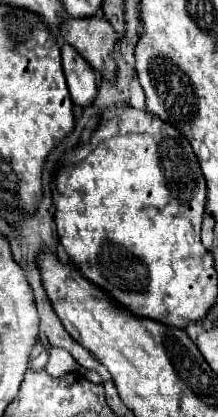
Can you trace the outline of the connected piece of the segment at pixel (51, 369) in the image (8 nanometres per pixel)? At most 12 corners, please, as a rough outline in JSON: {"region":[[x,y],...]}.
{"region":[[60,348],[50,350],[46,364],[50,376],[74,372],[78,364]]}

